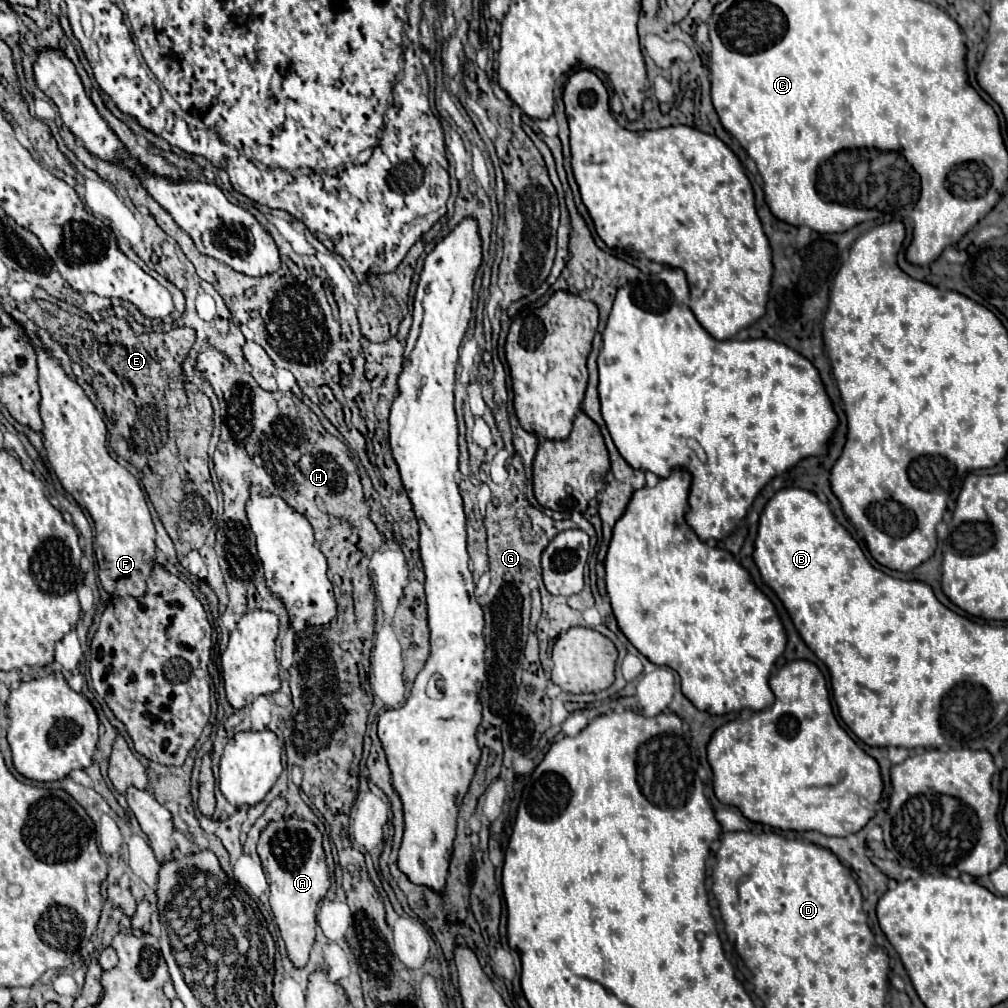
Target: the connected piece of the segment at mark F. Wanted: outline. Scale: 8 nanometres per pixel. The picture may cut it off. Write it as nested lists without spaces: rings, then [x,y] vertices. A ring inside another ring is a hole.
[[[30,337],[30,343],[36,347],[38,353],[38,369],[40,369],[40,391],[42,391],[42,403],[40,403],[40,415],[44,421],[44,447],[46,457],[54,473],[58,475],[62,487],[78,501],[80,507],[88,509],[88,513],[94,519],[94,553],[98,559],[98,577],[102,587],[114,595],[114,597],[142,597],[146,593],[146,579],[152,575],[152,569],[156,567],[156,529],[150,519],[150,511],[144,499],[144,493],[136,481],[134,475],[130,475],[122,465],[118,465],[116,459],[108,455],[106,449],[106,425],[96,411],[94,403],[86,397],[84,389],[70,381],[70,377],[64,373],[60,363],[50,355],[48,349],[42,347],[40,339]]]

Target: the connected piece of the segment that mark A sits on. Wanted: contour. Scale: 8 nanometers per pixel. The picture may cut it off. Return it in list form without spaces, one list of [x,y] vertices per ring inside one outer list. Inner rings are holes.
[[[296,815],[270,821],[258,839],[258,855],[270,885],[270,907],[280,927],[288,957],[296,967],[304,967],[316,935],[316,907],[330,887],[326,855],[322,849],[322,833],[312,821]]]

